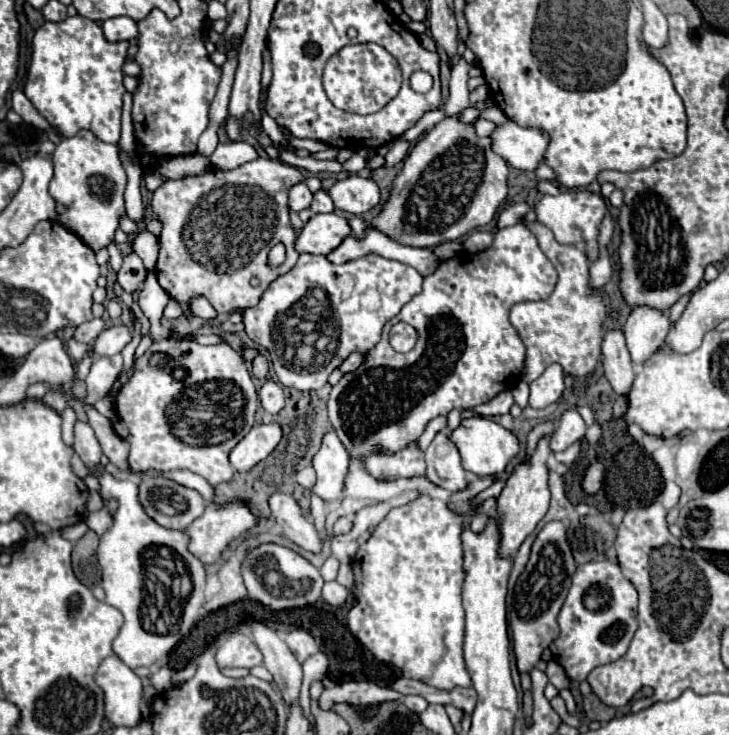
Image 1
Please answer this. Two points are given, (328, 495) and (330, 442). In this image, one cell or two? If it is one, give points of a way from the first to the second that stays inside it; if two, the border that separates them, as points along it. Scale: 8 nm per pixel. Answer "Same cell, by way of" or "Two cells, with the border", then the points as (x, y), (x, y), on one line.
Same cell, by way of (338, 468)

